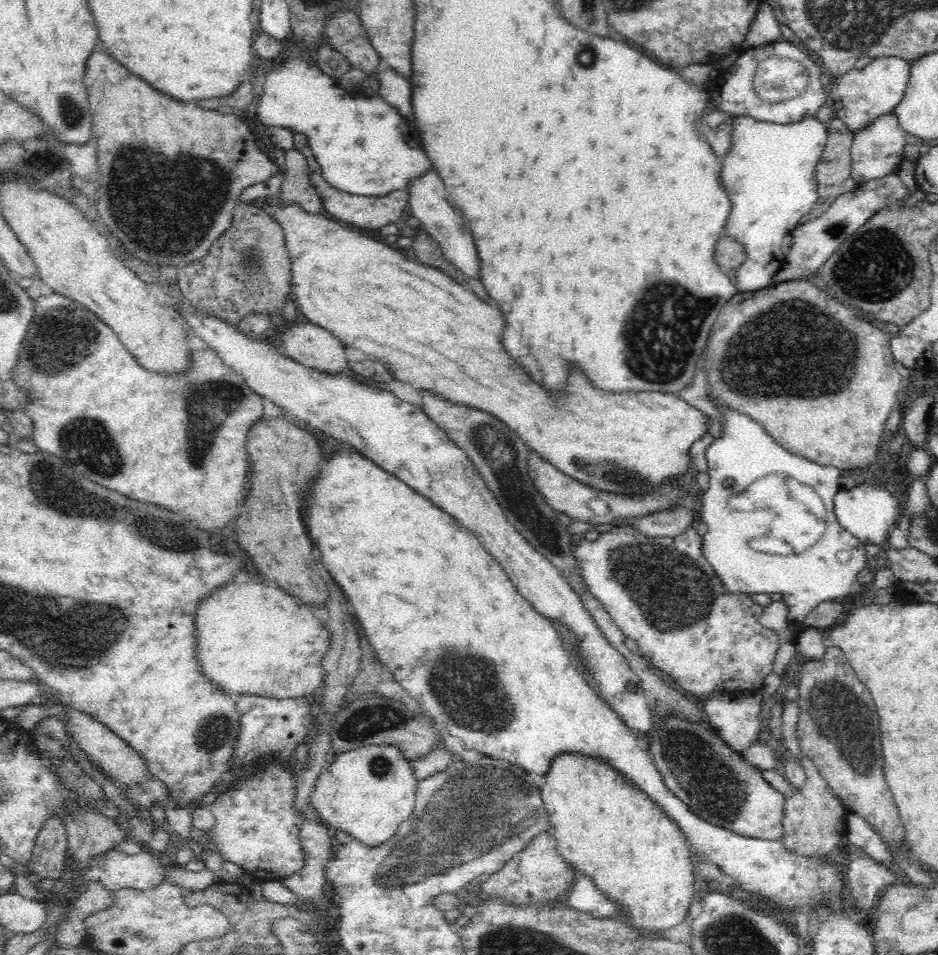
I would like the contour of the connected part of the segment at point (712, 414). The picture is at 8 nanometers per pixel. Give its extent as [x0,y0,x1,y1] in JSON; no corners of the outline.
[673,369,725,423]

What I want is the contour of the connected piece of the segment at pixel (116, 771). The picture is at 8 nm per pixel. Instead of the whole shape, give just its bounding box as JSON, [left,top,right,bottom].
[64,705,149,786]

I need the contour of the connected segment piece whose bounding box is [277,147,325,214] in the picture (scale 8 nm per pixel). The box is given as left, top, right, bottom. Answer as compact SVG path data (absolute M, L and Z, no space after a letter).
M296 148L285 152L285 180L278 195L280 203L298 203L304 211L312 214L325 213L324 203L310 182L308 159Z

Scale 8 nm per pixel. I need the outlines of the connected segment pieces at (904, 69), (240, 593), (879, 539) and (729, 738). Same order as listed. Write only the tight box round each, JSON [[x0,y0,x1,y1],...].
[[827,56,911,132],[196,584,330,699],[834,482,900,547],[703,692,764,753]]

